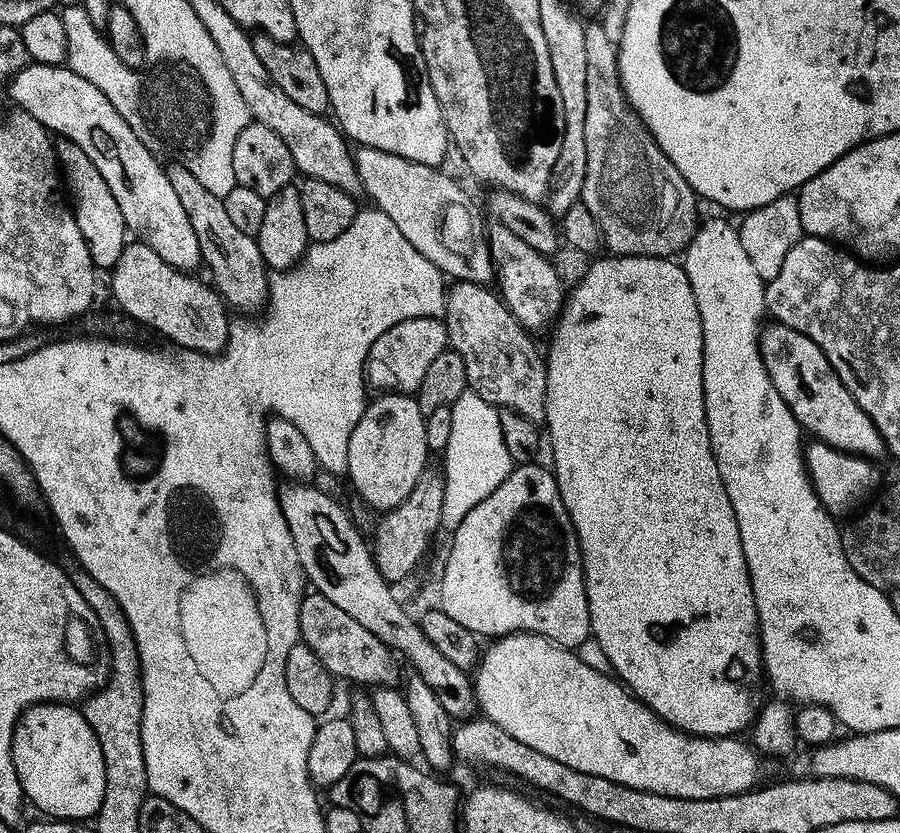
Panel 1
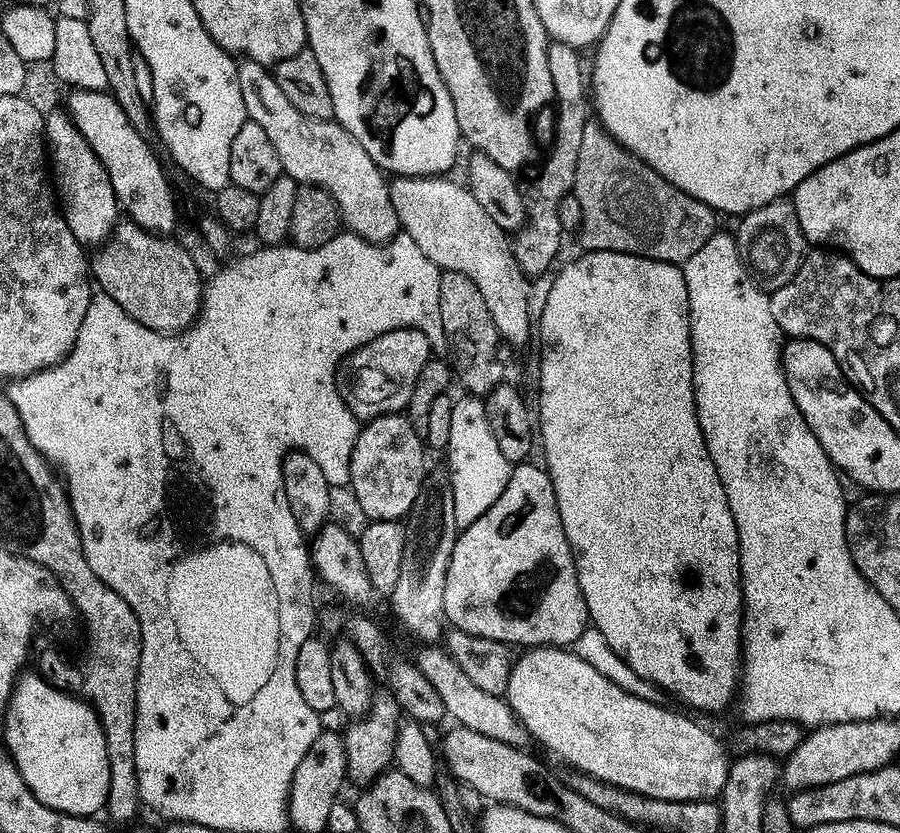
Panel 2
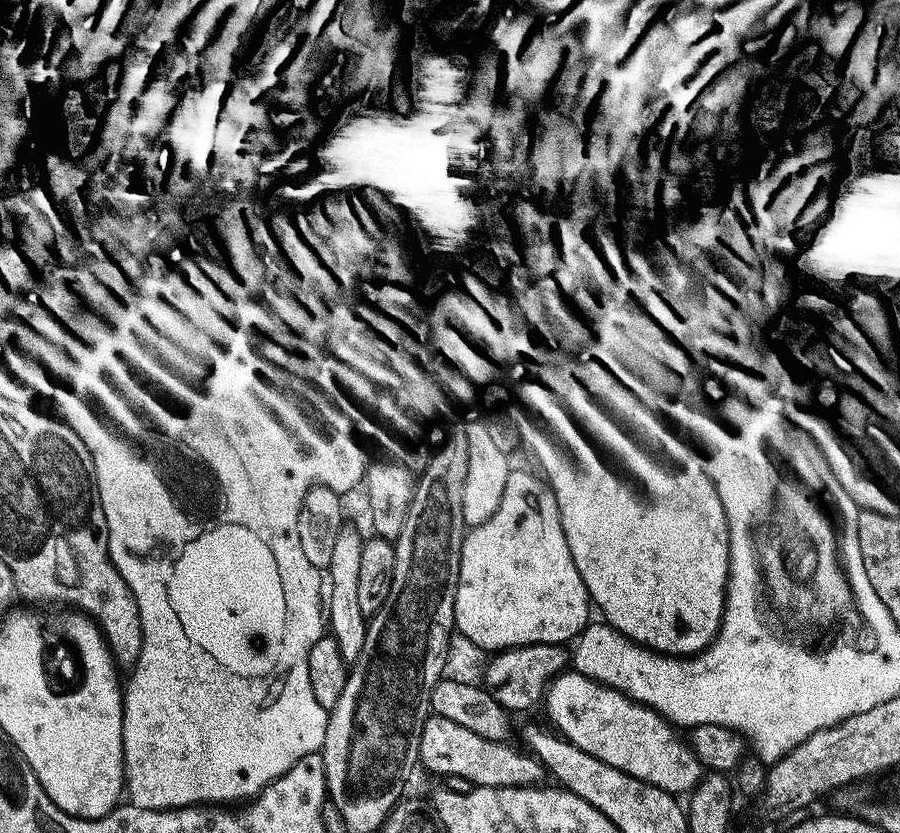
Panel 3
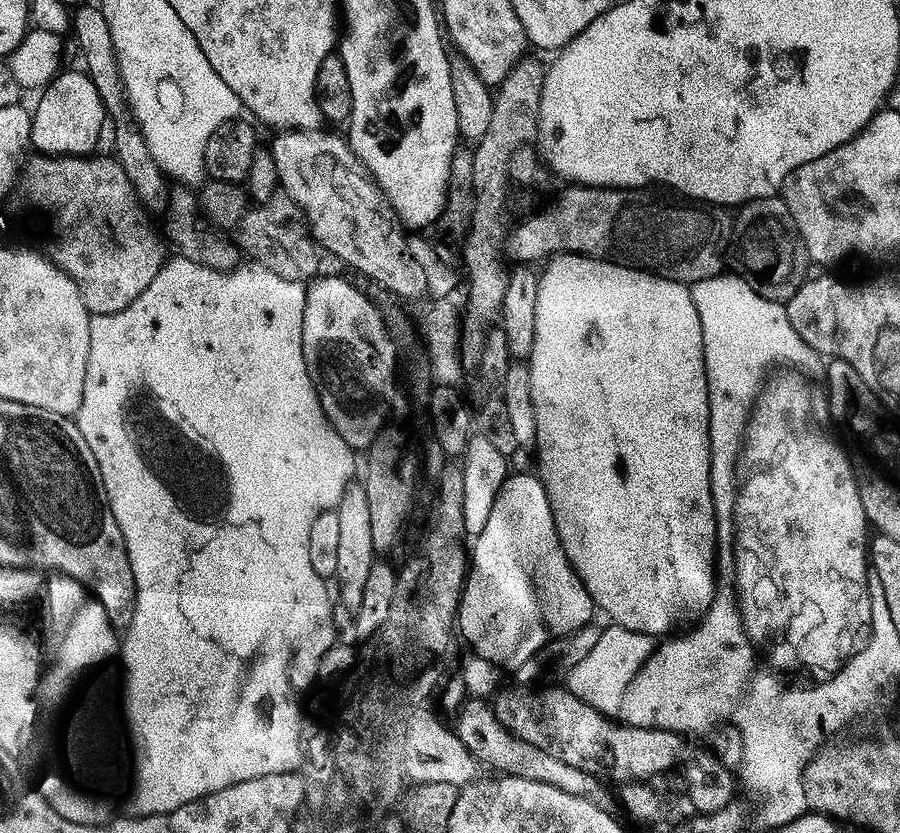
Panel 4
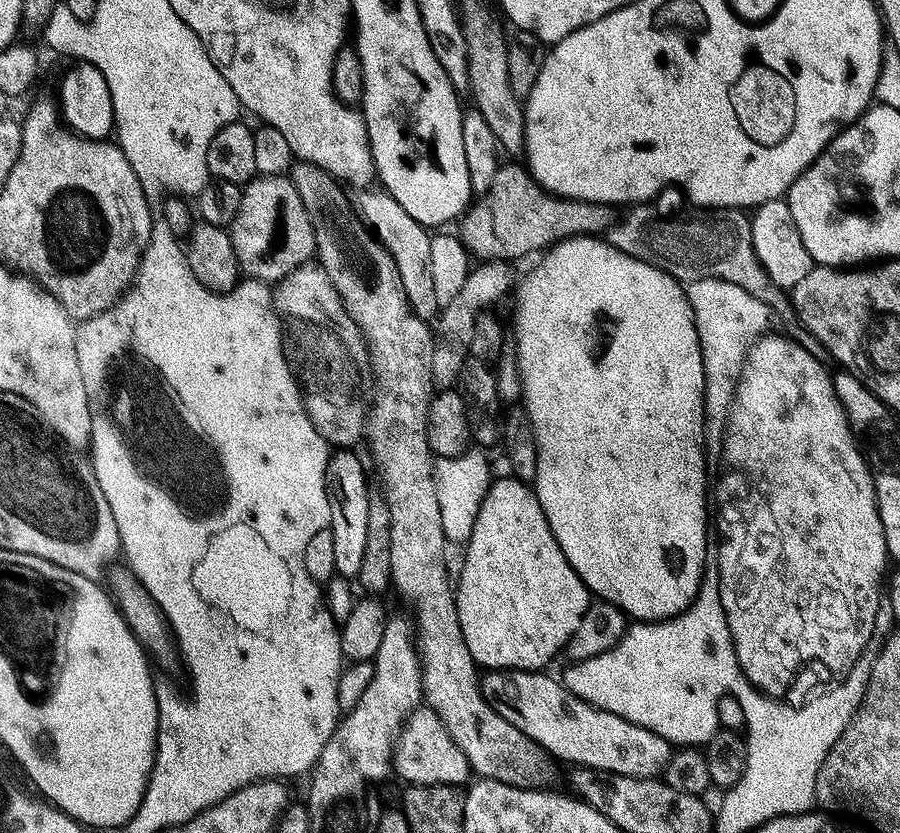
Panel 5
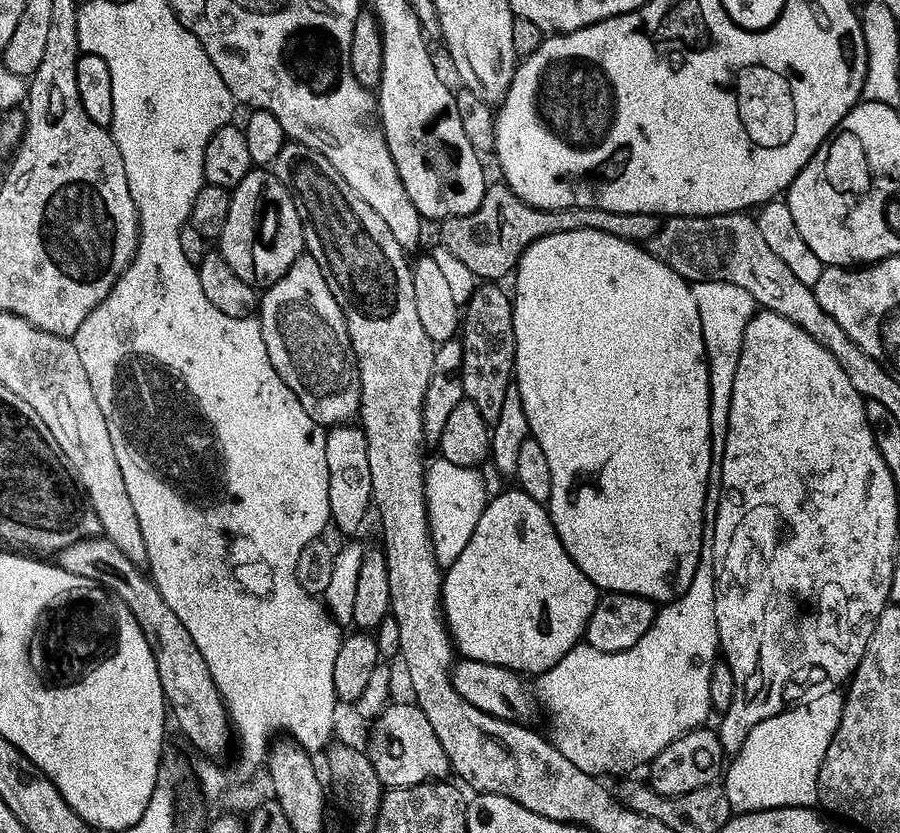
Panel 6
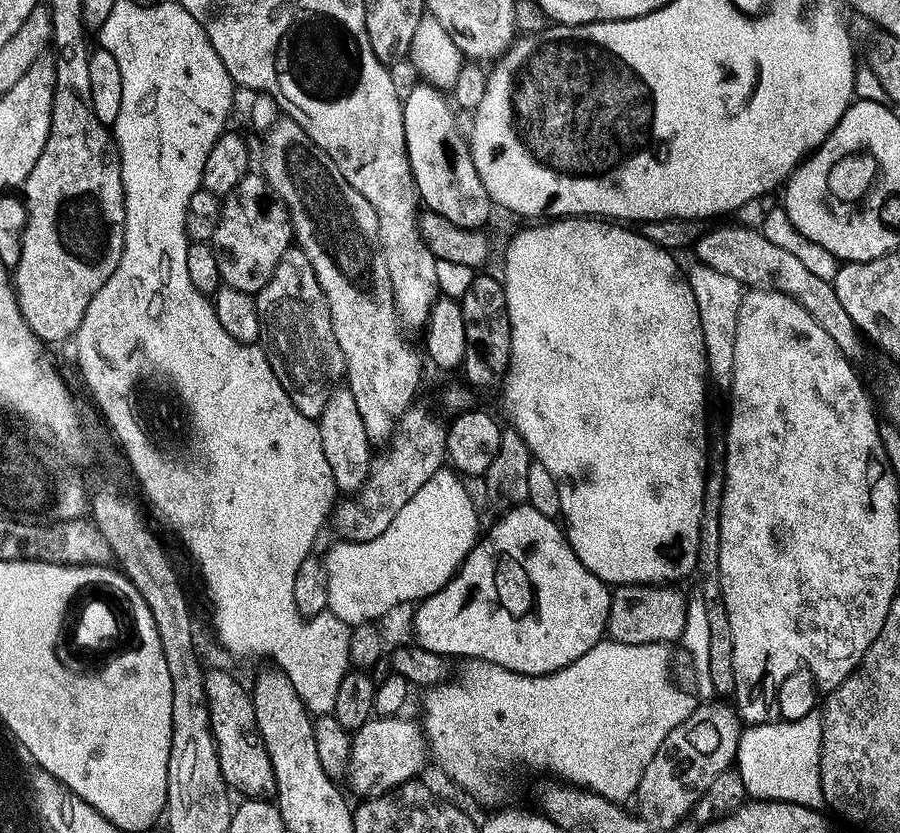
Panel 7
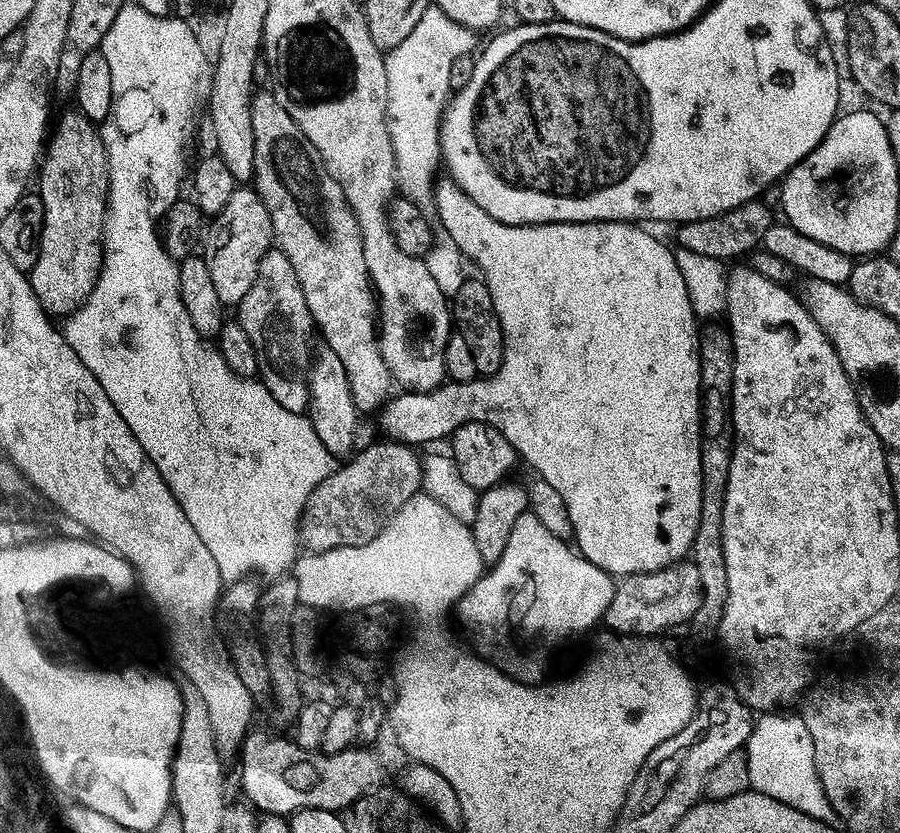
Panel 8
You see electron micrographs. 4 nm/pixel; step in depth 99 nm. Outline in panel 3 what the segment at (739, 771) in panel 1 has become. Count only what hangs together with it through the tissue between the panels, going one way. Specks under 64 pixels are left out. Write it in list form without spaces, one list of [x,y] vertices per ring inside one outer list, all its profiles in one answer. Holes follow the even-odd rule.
[[[565,670],[548,685],[546,695],[542,700],[543,707],[548,707],[548,716],[552,719],[551,727],[559,735],[574,746],[578,746],[586,754],[630,774],[647,784],[658,786],[673,794],[691,793],[700,781],[702,765],[689,747],[689,741],[680,737],[675,727],[669,724],[663,716],[658,715],[652,708],[623,696],[613,688],[607,688],[597,680],[591,680],[575,670]]]

